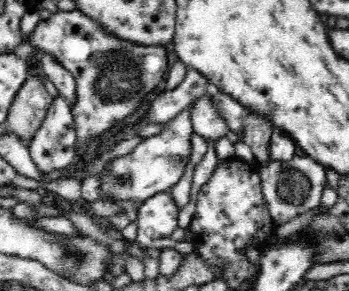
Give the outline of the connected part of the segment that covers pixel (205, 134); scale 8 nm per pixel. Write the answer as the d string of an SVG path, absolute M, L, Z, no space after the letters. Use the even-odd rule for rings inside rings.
M210 93L202 96L200 100L196 100L189 110L189 120L193 124L194 132L208 144L216 144L220 138L224 138L228 134L226 124L211 108Z

